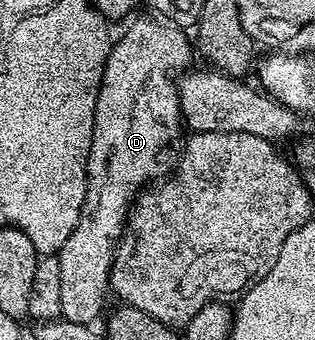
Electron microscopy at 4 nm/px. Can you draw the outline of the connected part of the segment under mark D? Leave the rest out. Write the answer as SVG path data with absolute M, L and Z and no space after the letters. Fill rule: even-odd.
M152 18L156 19L138 20L117 43L115 40L104 66L96 102L92 147L88 150L88 195L80 210L78 225L58 252L62 277L62 316L72 323L95 324L95 319L100 315L100 306L104 303L104 294L110 291L112 261L125 234L130 208L138 192L151 184L148 183L151 179L159 180L165 174L164 162L168 159L168 142L172 139L168 127L174 126L176 119L178 123L178 103L175 98L168 99L168 79L175 80L176 71L183 72L189 66L192 43L178 24L171 23L171 18Z

